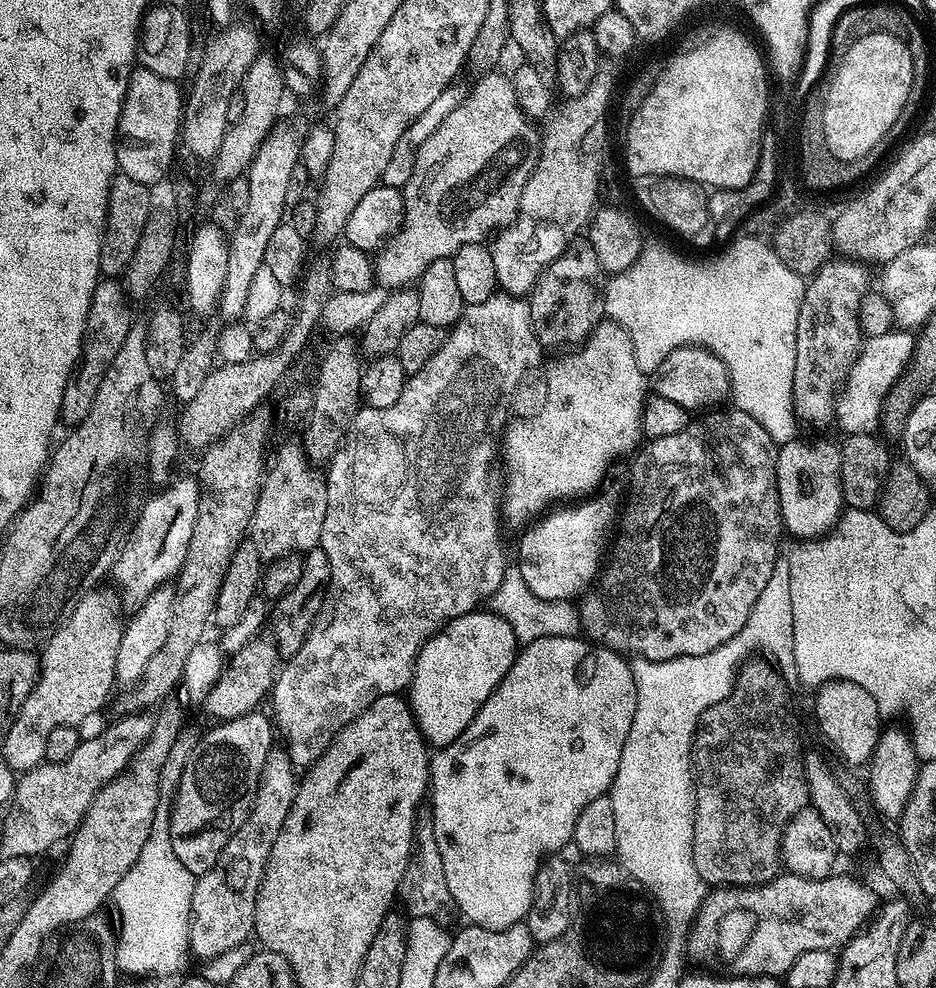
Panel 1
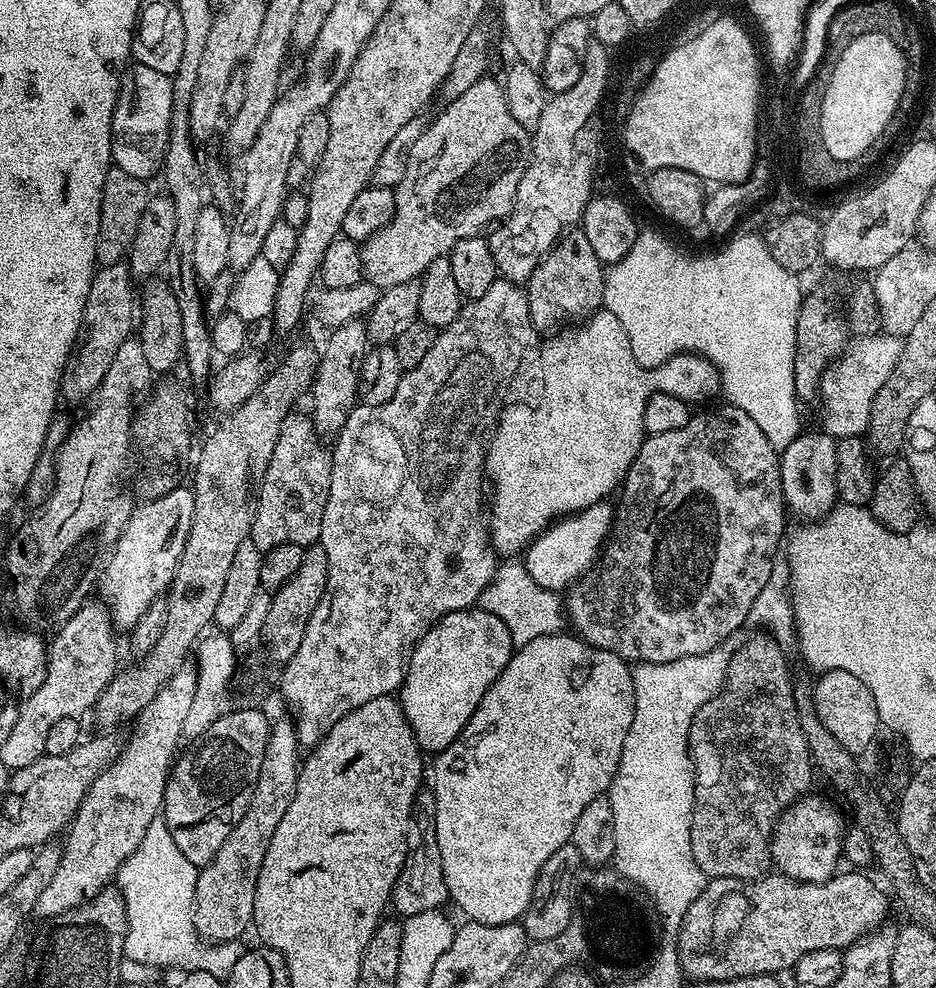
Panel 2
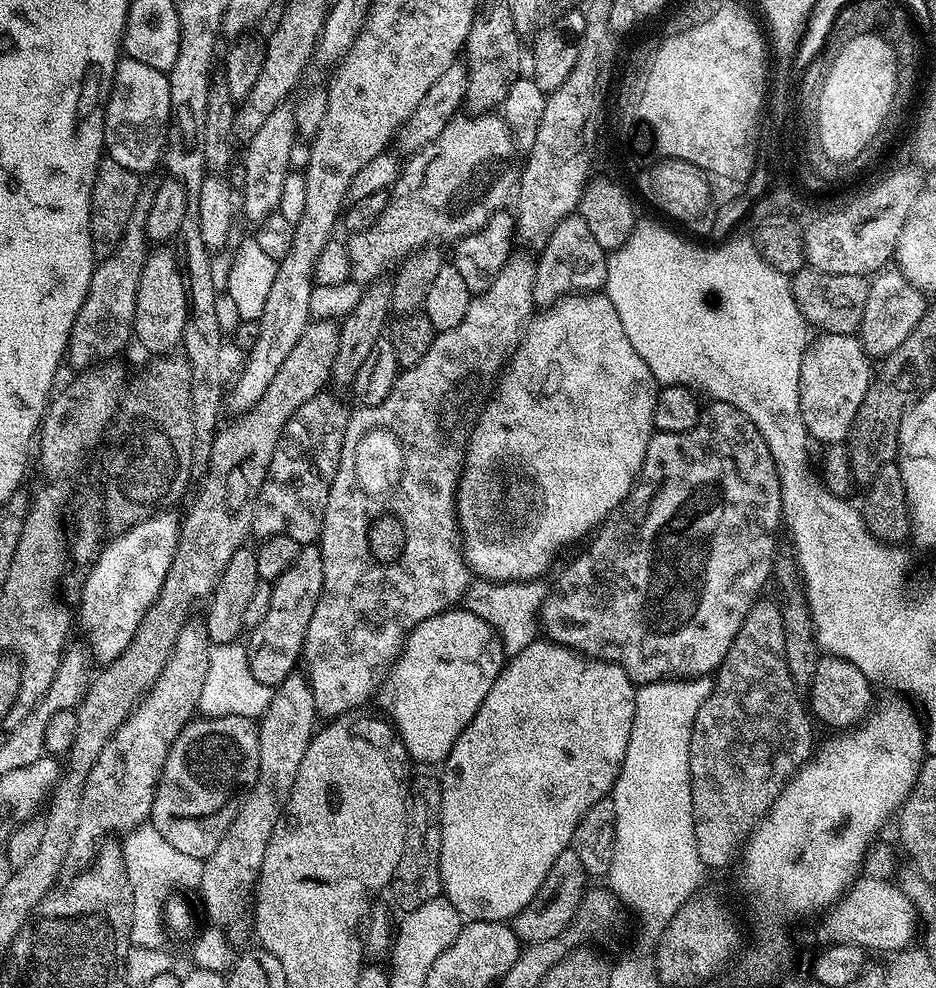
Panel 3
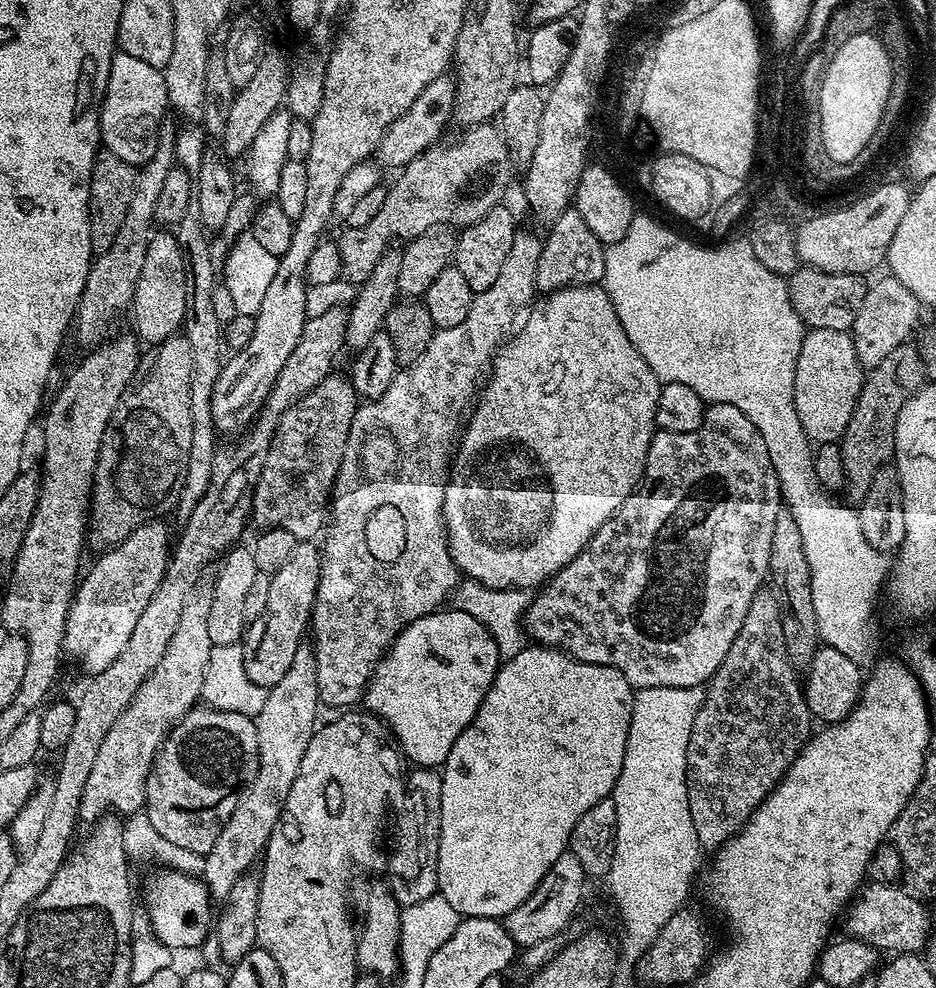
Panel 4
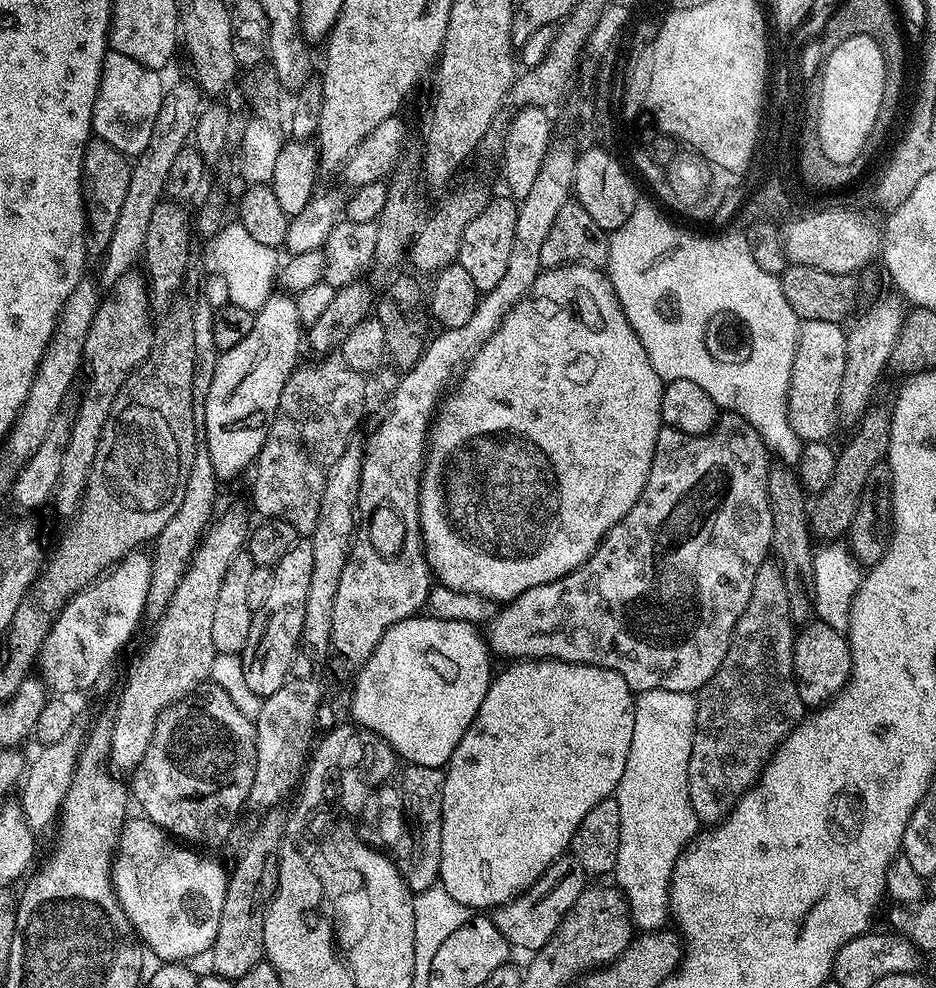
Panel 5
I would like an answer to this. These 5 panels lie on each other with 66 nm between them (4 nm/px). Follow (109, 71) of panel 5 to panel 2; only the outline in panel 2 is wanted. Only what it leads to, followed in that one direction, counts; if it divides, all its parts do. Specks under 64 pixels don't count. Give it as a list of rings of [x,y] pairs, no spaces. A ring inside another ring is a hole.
[[[129,63],[122,74],[112,119],[112,162],[115,167],[126,170],[126,174],[134,174],[134,178],[145,182],[151,181],[151,176],[161,171],[173,106],[171,76],[161,74],[151,66]]]

